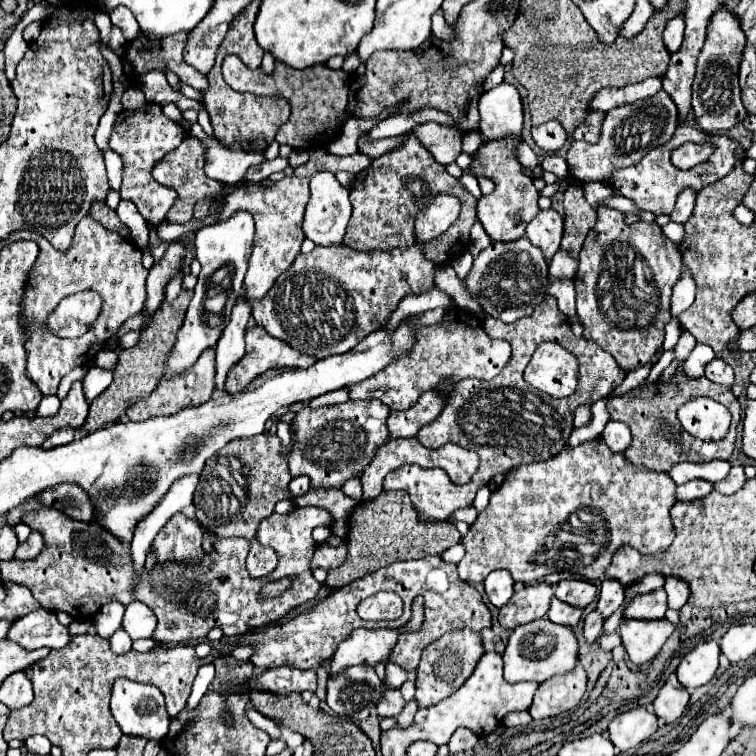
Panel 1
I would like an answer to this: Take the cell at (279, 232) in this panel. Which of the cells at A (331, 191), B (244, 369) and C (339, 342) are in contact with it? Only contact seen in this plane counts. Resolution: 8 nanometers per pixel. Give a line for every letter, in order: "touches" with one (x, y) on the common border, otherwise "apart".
A: touches (306, 208)
B: apart
C: touches (276, 280)

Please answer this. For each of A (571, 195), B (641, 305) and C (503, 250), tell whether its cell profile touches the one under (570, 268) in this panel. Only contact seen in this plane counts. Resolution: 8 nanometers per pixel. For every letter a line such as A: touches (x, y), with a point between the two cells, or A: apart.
A: touches (568, 253)
B: touches (577, 268)
C: touches (548, 272)

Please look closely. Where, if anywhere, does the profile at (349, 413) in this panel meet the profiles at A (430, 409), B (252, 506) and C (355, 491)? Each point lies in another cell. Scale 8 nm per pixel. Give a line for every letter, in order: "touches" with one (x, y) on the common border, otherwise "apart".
A: touches (387, 425)
B: touches (290, 451)
C: touches (348, 479)

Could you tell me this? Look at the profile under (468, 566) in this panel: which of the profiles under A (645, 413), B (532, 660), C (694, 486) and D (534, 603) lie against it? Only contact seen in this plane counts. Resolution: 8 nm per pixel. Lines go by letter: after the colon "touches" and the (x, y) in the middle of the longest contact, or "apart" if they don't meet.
A: touches (641, 466)
B: apart
C: touches (674, 493)
D: touches (535, 582)

